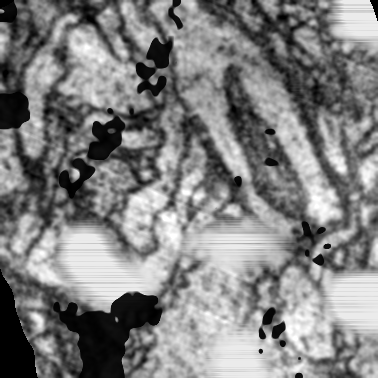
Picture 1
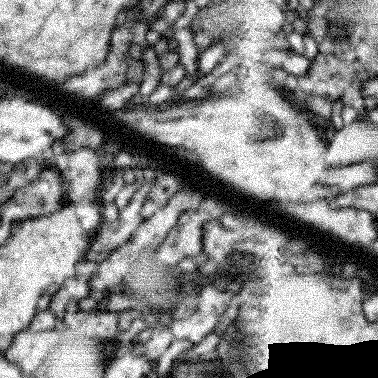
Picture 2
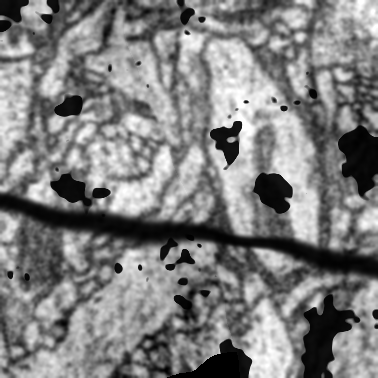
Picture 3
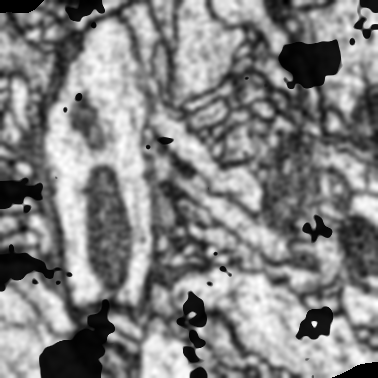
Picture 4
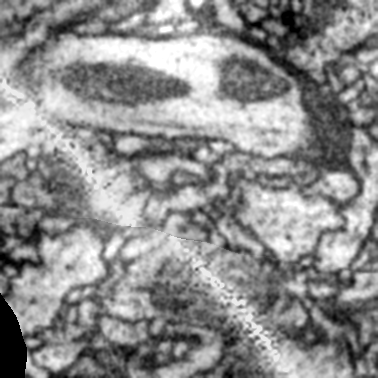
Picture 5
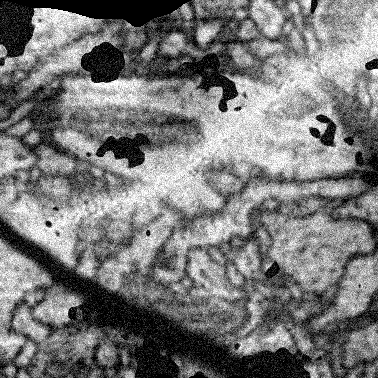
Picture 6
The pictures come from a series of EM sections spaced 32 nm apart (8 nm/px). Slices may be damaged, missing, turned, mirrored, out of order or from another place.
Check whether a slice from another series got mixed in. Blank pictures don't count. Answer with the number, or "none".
none

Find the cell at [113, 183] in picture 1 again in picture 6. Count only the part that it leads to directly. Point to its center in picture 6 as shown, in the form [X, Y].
[210, 279]

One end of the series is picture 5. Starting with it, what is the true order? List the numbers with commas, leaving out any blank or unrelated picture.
5, 6, 2, 4, 3, 1

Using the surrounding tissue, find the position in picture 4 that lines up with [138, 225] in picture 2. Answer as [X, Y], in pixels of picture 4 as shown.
[228, 231]

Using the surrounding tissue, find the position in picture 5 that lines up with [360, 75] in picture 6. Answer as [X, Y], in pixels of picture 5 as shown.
[329, 63]

